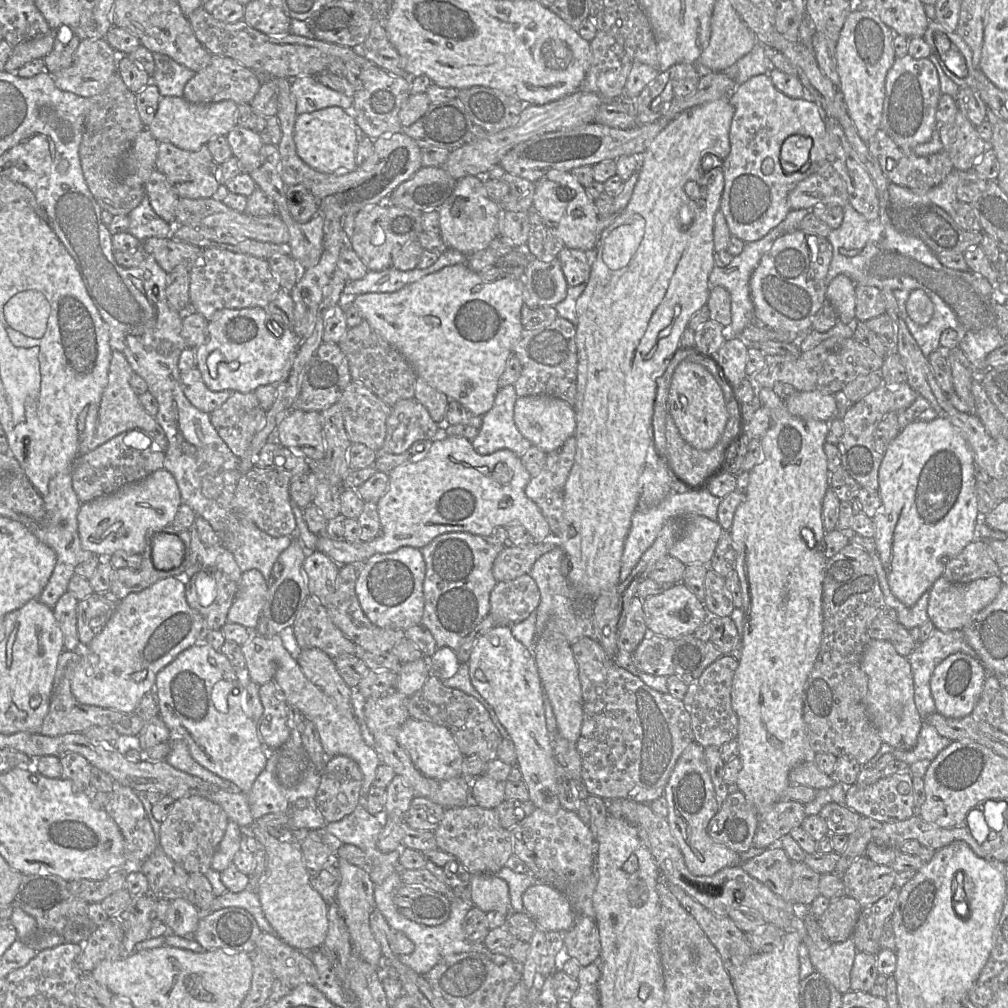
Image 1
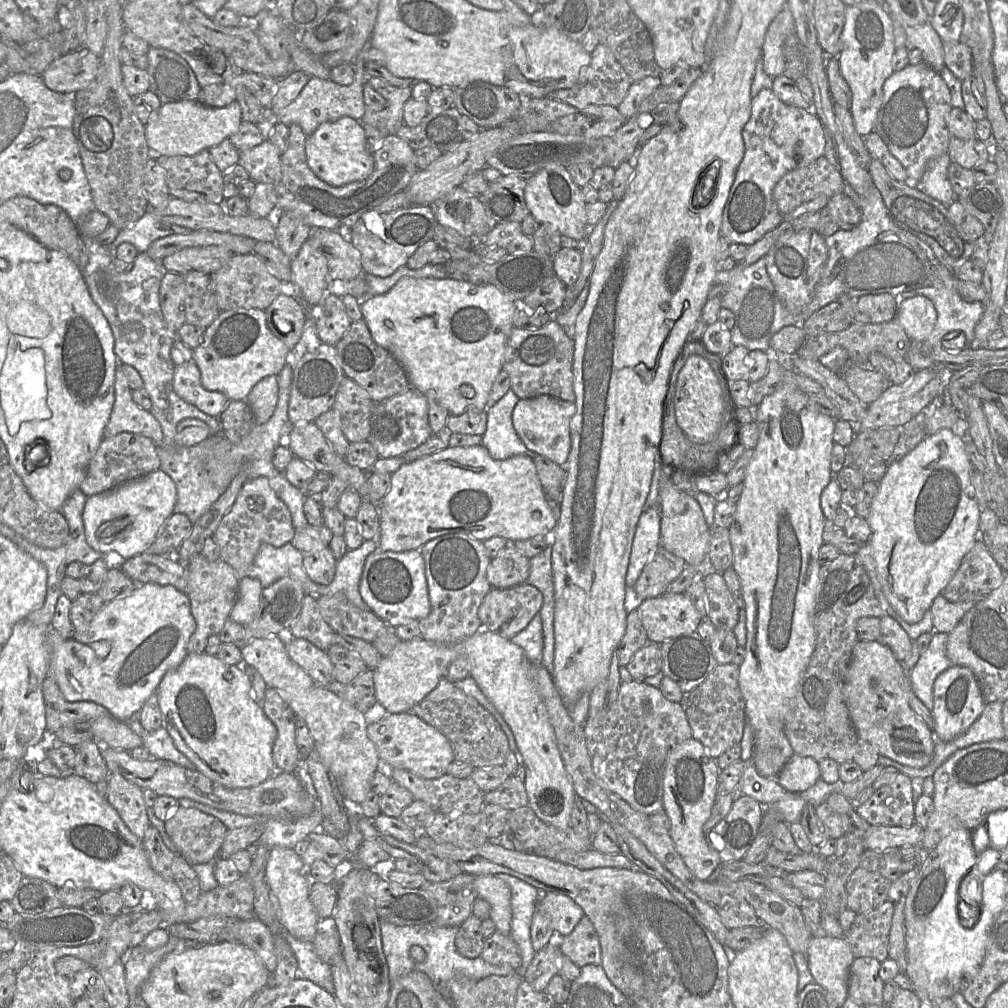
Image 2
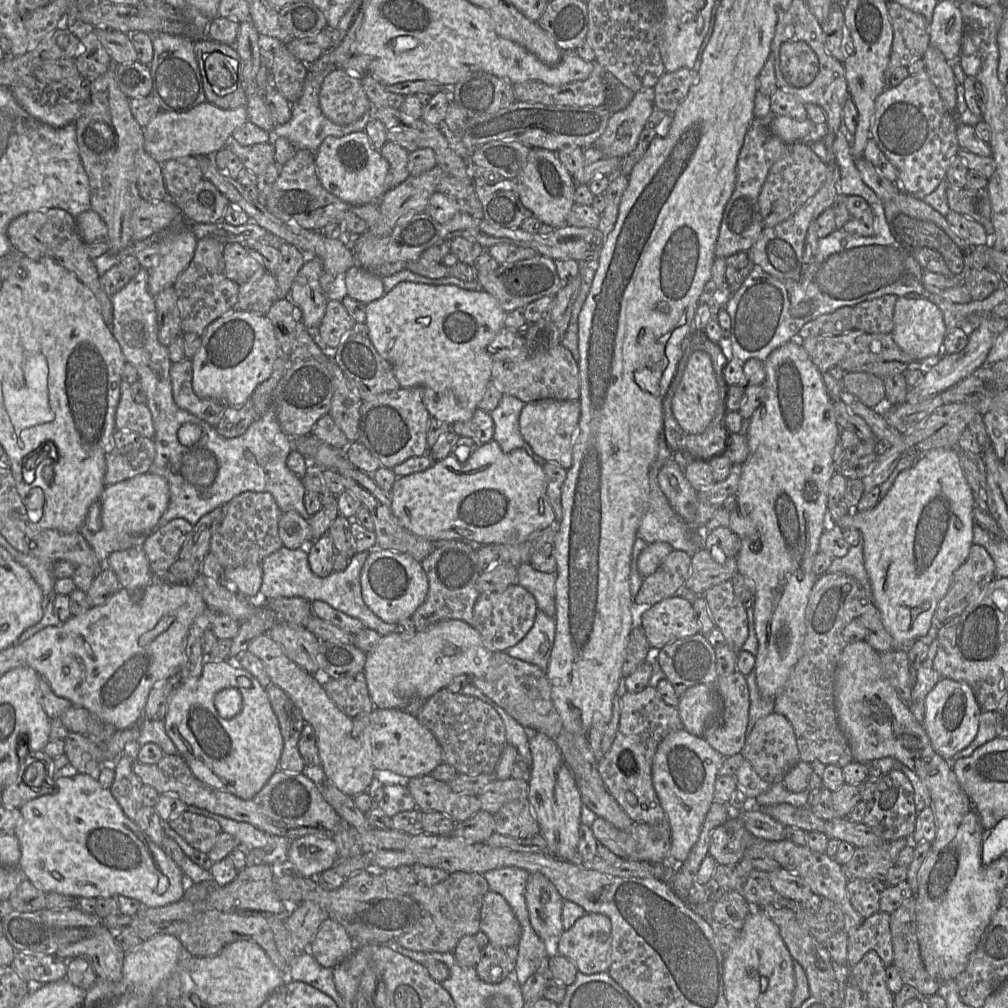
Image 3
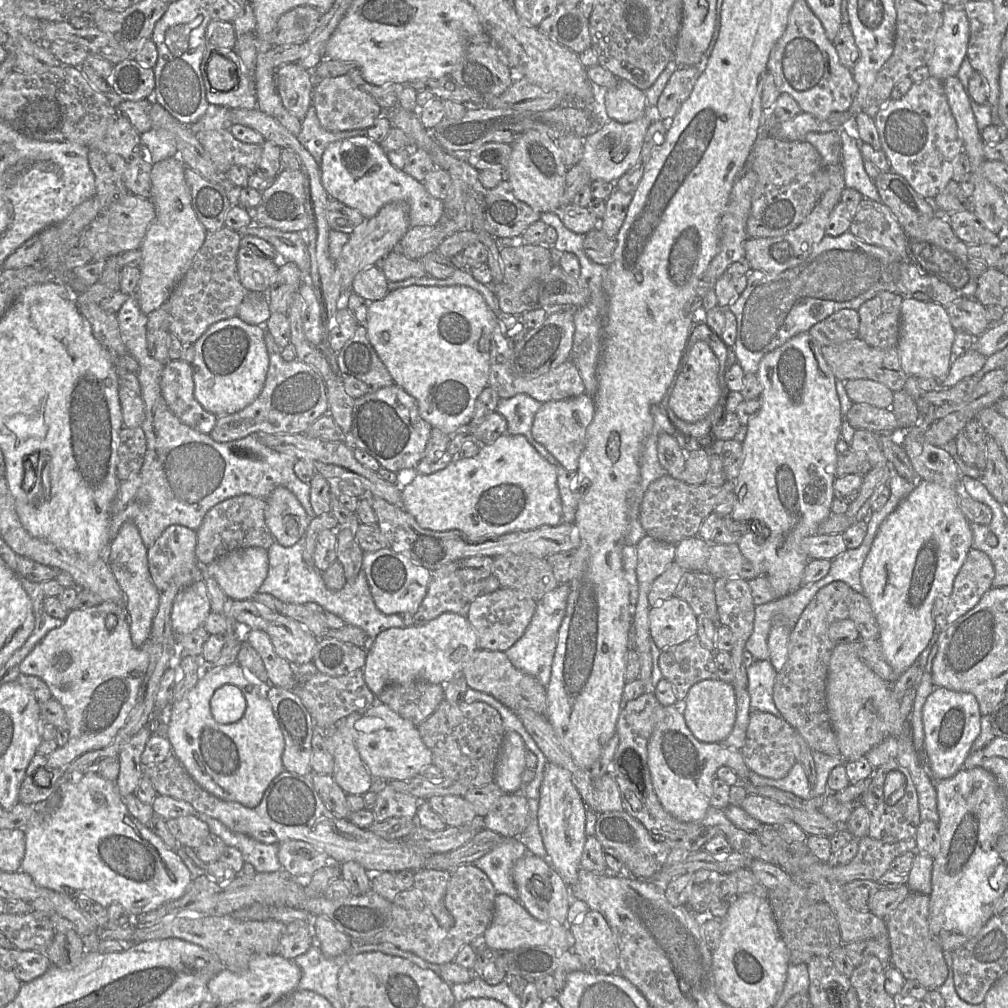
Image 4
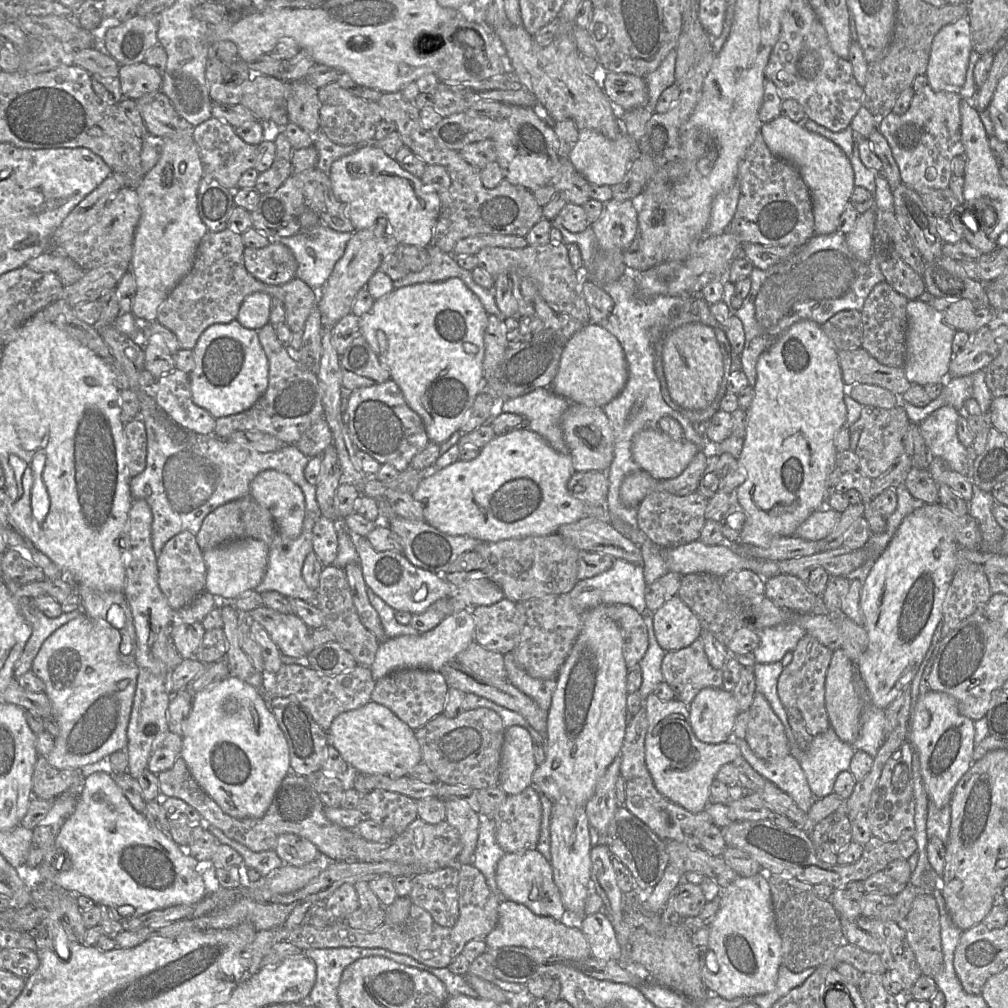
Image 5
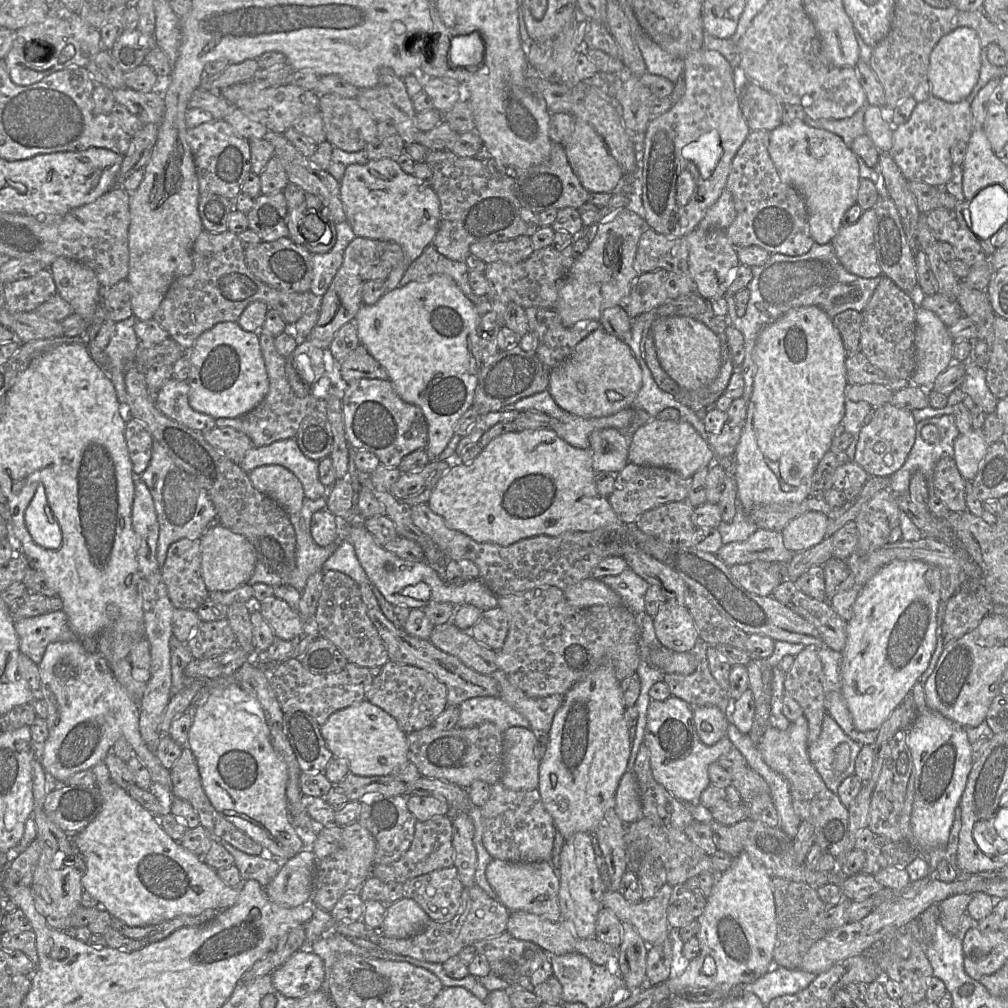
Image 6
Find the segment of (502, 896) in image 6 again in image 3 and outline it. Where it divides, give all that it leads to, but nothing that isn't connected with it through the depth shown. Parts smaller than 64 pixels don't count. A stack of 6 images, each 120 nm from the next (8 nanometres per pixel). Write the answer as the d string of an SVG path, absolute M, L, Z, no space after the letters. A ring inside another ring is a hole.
M540 872L530 873L525 898L533 929L540 939L552 945L564 931L564 898L555 885Z

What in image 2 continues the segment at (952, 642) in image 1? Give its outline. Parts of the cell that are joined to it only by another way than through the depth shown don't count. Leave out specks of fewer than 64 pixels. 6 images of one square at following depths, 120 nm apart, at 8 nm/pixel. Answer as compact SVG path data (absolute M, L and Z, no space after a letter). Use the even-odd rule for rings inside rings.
M932 633L928 648L921 652L916 665L909 671L914 694L928 708L933 709L933 686L936 678L953 664L946 655L947 633Z

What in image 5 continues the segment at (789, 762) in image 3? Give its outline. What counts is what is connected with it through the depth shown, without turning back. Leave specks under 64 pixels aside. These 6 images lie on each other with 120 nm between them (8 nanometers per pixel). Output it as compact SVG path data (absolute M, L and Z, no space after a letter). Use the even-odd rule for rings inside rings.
M755 692L749 712L750 720L745 740L753 753L765 760L789 755L789 741L785 728L760 692Z

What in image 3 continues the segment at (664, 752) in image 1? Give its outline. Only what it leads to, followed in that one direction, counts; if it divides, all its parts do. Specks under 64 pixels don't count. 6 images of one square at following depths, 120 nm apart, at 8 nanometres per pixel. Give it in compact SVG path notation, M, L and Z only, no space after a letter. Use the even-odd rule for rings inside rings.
M647 686L639 693L626 692L620 700L620 720L610 750L598 761L599 774L610 794L633 822L643 822L670 830L664 811L652 782L652 761L659 743L670 733L684 729L677 707L666 704L655 687Z

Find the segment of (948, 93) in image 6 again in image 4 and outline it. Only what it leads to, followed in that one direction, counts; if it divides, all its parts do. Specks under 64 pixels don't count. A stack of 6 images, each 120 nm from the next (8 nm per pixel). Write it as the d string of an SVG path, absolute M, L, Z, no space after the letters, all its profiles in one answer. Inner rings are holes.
M945 6L943 23L935 36L934 52L927 64L929 74L940 81L957 76L967 56L969 22L963 7Z

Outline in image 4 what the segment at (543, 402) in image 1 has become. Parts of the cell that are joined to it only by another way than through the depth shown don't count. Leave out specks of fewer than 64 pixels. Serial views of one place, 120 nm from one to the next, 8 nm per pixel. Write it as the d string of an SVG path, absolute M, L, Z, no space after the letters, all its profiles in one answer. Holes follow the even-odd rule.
M582 395L563 400L548 401L535 414L532 425L533 438L543 445L567 470L578 469L579 457L586 445L587 430L595 415L593 397Z

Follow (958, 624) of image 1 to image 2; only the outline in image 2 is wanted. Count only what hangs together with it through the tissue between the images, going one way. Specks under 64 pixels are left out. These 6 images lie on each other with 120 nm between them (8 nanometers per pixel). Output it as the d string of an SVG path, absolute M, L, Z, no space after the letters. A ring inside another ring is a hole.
M939 594L930 607L934 631L948 634L975 604L974 601L950 602Z

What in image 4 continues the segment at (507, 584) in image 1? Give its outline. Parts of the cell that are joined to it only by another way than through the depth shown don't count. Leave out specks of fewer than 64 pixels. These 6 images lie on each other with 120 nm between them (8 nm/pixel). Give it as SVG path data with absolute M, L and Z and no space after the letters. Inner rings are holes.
M502 586L493 592L478 595L469 604L467 618L477 633L479 648L505 652L523 635L536 606L537 601L531 597Z

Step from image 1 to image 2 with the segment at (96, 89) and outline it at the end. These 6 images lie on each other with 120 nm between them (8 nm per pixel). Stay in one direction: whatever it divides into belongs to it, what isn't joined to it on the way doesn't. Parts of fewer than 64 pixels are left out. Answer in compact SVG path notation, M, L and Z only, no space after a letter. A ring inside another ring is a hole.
M85 47L54 59L41 74L46 86L56 92L75 94L96 78L100 56Z

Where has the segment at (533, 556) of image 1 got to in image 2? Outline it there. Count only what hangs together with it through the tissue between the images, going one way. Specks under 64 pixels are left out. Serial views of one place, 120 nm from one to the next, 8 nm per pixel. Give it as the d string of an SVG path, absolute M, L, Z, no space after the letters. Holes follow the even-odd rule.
M509 544L490 561L486 576L492 587L510 588L526 583L529 572L530 558Z

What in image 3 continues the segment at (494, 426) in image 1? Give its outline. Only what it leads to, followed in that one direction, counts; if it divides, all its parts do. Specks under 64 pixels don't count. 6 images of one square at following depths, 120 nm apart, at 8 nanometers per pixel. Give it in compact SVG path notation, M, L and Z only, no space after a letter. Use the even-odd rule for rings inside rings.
M503 395L498 406L490 412L494 422L493 440L503 452L523 448L531 457L536 453L520 432L519 417L525 403L512 395Z

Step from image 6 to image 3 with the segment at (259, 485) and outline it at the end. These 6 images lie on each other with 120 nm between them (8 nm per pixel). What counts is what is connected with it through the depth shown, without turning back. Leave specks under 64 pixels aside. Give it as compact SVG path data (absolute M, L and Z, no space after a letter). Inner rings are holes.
M297 511L282 513L278 531L283 546L290 550L307 547L313 543L310 524Z

